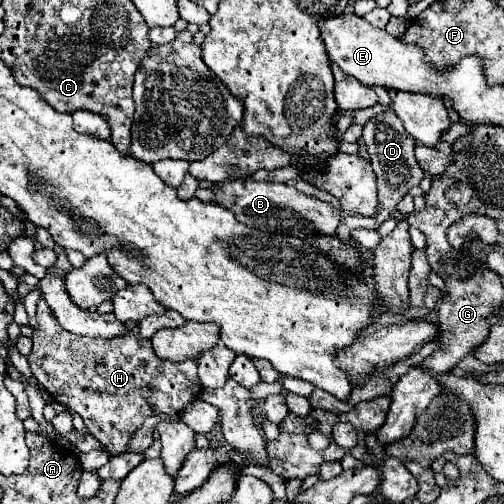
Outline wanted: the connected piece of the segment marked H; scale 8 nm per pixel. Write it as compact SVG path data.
M41 299L37 305L37 331L33 333L33 351L27 357L29 367L35 375L35 379L45 387L45 391L67 409L75 409L87 431L105 447L105 453L109 457L125 453L129 449L129 441L135 435L135 431L143 425L143 421L151 415L179 415L185 405L189 405L197 395L201 393L201 381L197 377L197 361L167 361L159 359L153 349L151 341L145 337L125 334L114 339L105 340L79 336L65 329L61 329L57 319L53 317L49 305Z

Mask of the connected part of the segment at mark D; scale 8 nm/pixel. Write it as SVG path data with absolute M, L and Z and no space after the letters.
M387 111L383 115L377 115L375 119L371 119L365 127L363 127L363 141L367 145L367 151L369 151L369 161L371 161L371 167L377 175L377 187L379 187L379 205L381 209L377 211L377 215L373 217L363 217L363 215L347 215L343 211L343 223L349 227L349 229L357 229L357 227L363 227L363 229L379 229L379 225L387 219L391 219L391 213L395 211L397 203L407 195L407 191L411 187L417 187L419 181L423 179L423 171L413 155L413 149L415 149L415 141L413 137L409 137L409 133L405 133L405 127L401 123L401 119L393 113L393 111Z

